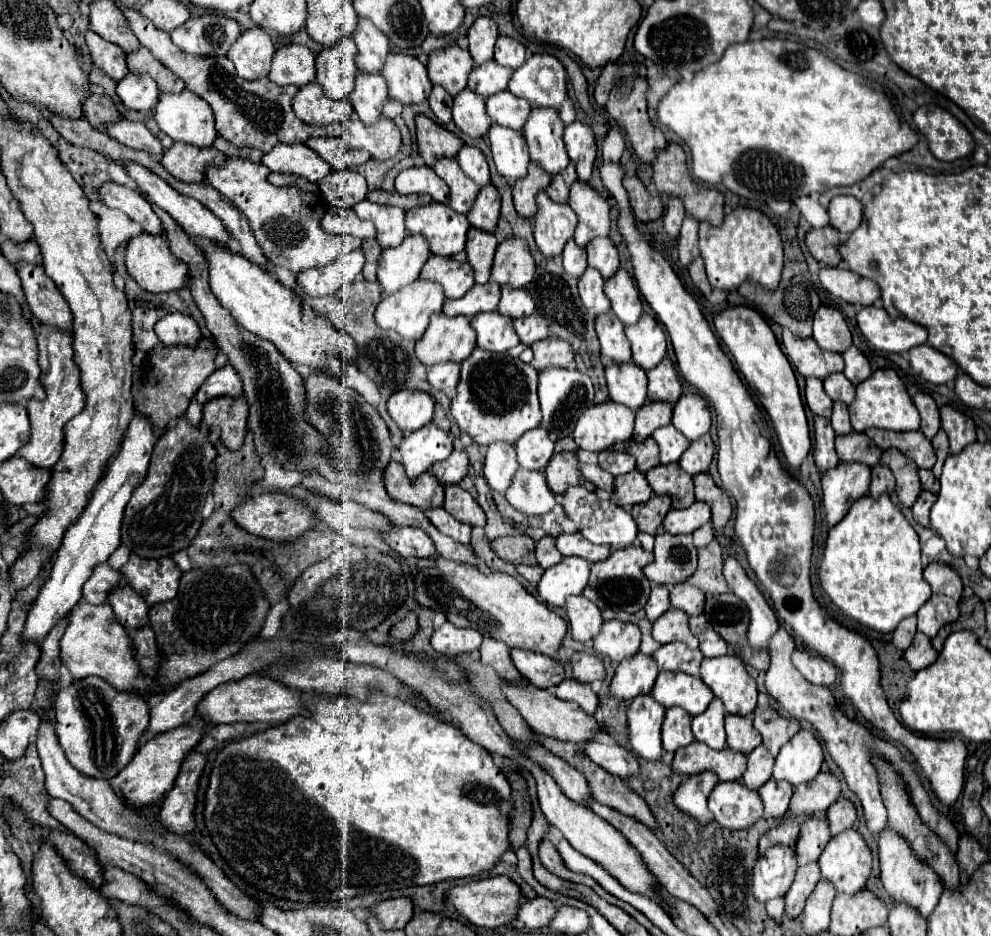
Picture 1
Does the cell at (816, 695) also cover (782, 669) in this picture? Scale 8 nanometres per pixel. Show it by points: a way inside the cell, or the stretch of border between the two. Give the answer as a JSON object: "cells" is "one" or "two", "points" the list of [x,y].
{"cells":"one","points":[[804,699]]}

